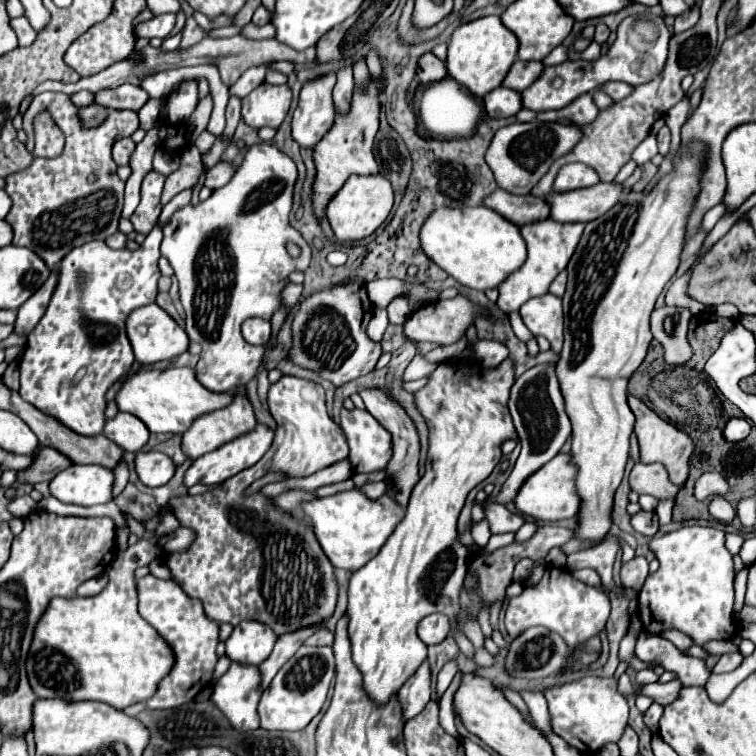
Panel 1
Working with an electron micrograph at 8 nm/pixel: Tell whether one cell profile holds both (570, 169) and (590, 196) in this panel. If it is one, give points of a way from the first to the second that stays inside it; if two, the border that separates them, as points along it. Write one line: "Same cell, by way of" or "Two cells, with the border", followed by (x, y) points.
Two cells, with the border (552, 192), (560, 193), (565, 191), (574, 191), (585, 187), (592, 187), (593, 185), (597, 185), (597, 183), (600, 182)

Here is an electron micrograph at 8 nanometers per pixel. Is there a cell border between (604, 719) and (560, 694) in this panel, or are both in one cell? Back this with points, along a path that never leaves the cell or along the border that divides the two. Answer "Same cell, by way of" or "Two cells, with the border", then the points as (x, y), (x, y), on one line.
Same cell, by way of (576, 719)

